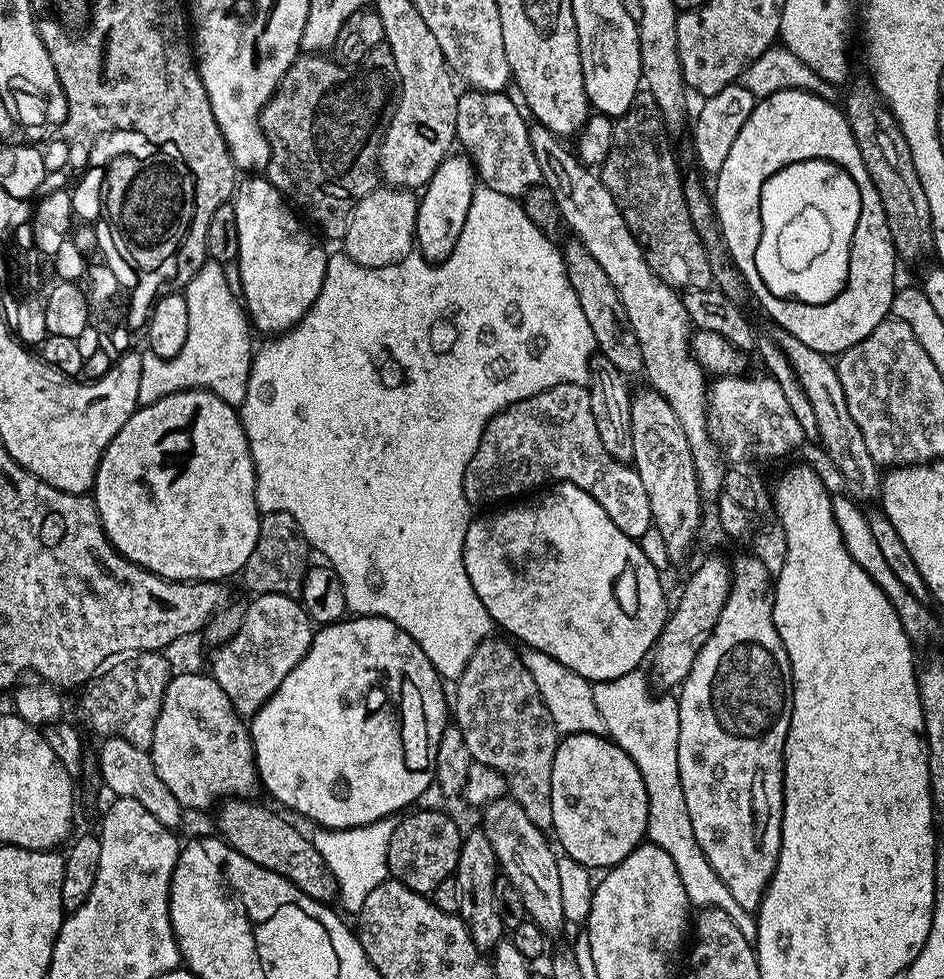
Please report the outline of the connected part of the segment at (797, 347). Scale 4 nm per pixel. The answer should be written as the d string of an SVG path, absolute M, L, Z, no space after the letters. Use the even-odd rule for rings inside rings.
M778 327L771 329L770 335L777 346L786 354L790 365L801 382L810 403L814 406L815 417L818 420L819 445L824 446L824 452L828 460L840 471L844 484L849 493L857 501L872 502L880 495L880 481L882 479L881 469L870 458L870 450L866 450L866 438L862 438L862 430L858 430L858 422L850 415L846 407L846 394L842 394L842 382L836 373L835 363L825 353L818 350L810 350L810 346L798 342L794 334Z

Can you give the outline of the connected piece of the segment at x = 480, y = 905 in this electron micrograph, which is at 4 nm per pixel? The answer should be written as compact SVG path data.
M476 830L463 837L460 842L460 853L454 879L460 887L462 910L458 913L460 921L466 926L474 946L481 950L495 949L501 940L505 939L506 929L498 914L498 906L494 898L494 886L498 875L498 865L494 846L490 846L490 838L482 830Z

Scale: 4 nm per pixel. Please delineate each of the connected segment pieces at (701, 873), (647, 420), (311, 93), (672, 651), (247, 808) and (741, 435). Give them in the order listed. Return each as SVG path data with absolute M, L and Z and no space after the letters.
M644 670L627 672L613 680L597 680L592 684L592 693L594 694L594 706L598 706L598 714L602 714L602 722L606 722L606 730L613 744L617 744L623 752L630 754L630 758L634 762L634 766L638 766L638 774L642 774L642 782L646 782L646 794L648 795L648 831L647 839L653 844L657 844L662 850L666 850L666 854L670 854L670 858L674 858L674 866L678 866L678 878L682 878L682 886L686 886L686 894L688 895L689 905L701 908L717 908L726 914L730 914L730 918L734 922L734 926L738 926L738 930L742 930L743 936L751 941L756 939L756 918L753 913L742 910L742 906L738 906L738 901L730 895L730 889L724 885L722 878L718 878L718 874L714 874L714 870L710 866L710 862L706 858L706 854L702 854L702 850L698 846L698 838L694 838L694 826L690 826L690 810L686 810L686 794L682 794L682 778L678 778L678 700L672 694L660 694L664 696L655 696L652 693L653 685L650 683L650 676L644 673Z
M643 387L632 392L630 430L634 454L631 463L650 498L652 523L666 542L670 562L679 566L687 562L700 532L700 519L704 516L704 508L700 505L700 483L690 438L686 438L686 430L682 430L682 422L678 414L674 414L674 406L670 406L670 402L666 402L655 388Z
M387 50L373 51L355 66L338 64L324 54L300 54L280 79L267 106L260 111L260 129L272 151L266 169L267 180L289 201L297 200L299 211L336 242L343 241L351 214L360 200L377 187L380 141L388 127L397 84L394 58Z
M712 556L709 560L702 561L693 570L692 577L685 582L684 589L680 592L680 601L677 604L675 601L674 607L668 613L668 620L664 623L662 634L656 640L656 647L654 649L656 676L654 672L654 680L657 685L660 683L664 687L661 689L676 690L684 683L684 679L687 678L694 666L694 658L698 654L698 650L702 650L702 646L706 646L706 638L710 638L710 634L722 614L722 606L726 606L726 598L730 594L731 589L732 569L727 559L724 561L720 556Z
M229 798L215 809L215 831L231 848L238 850L250 862L286 878L298 890L302 890L310 898L327 901L330 894L336 892L336 879L330 874L328 863L318 854L311 839L303 836L288 820L279 816L279 811L271 812L264 804L255 804L252 798Z
M767 374L752 375L721 376L710 384L710 428L721 453L732 462L776 460L805 443L802 428L798 426L778 382Z

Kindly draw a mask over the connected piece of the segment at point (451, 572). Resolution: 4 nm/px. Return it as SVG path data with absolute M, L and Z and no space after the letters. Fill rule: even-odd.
M480 186L477 187L476 192L472 196L470 210L466 214L466 226L462 226L462 234L458 238L454 250L445 260L441 260L439 263L429 262L419 254L411 254L396 264L382 266L381 268L364 268L362 265L355 264L345 254L338 254L338 256L335 256L335 254L329 255L328 265L326 266L326 278L322 282L322 290L318 294L314 306L295 326L288 329L287 332L269 339L272 341L261 352L259 349L253 355L252 369L248 375L246 398L244 399L244 403L239 405L238 408L240 421L244 423L244 433L252 451L252 461L256 467L256 504L260 508L261 513L285 512L286 514L290 514L294 518L294 522L298 522L298 526L308 540L309 545L315 551L317 548L325 556L321 557L338 574L338 578L342 578L342 590L346 590L348 612L358 616L381 616L390 622L394 622L402 630L406 630L406 634L410 634L410 638L414 638L414 642L418 642L418 646L422 646L426 658L430 658L430 662L436 667L436 673L440 676L441 681L444 682L459 680L462 670L466 666L466 662L470 662L474 650L478 650L478 646L482 641L489 639L494 632L494 625L490 614L486 610L486 606L482 606L482 598L478 598L478 594L474 594L474 586L470 586L470 574L466 574L466 566L464 565L464 543L466 542L466 530L470 523L470 515L468 516L470 505L464 493L466 466L470 462L470 458L474 458L474 450L478 450L478 442L482 442L482 434L486 430L486 426L503 408L508 408L514 402L522 402L542 390L553 388L559 384L587 385L590 380L590 365L593 355L597 351L594 333L590 330L589 323L586 322L585 311L582 310L581 303L578 302L578 297L574 294L573 287L570 286L570 279L567 277L566 266L564 265L563 251L559 247L555 248L552 244L554 244L553 237L544 234L531 221L526 214L523 203L517 197L500 194L496 190Z

